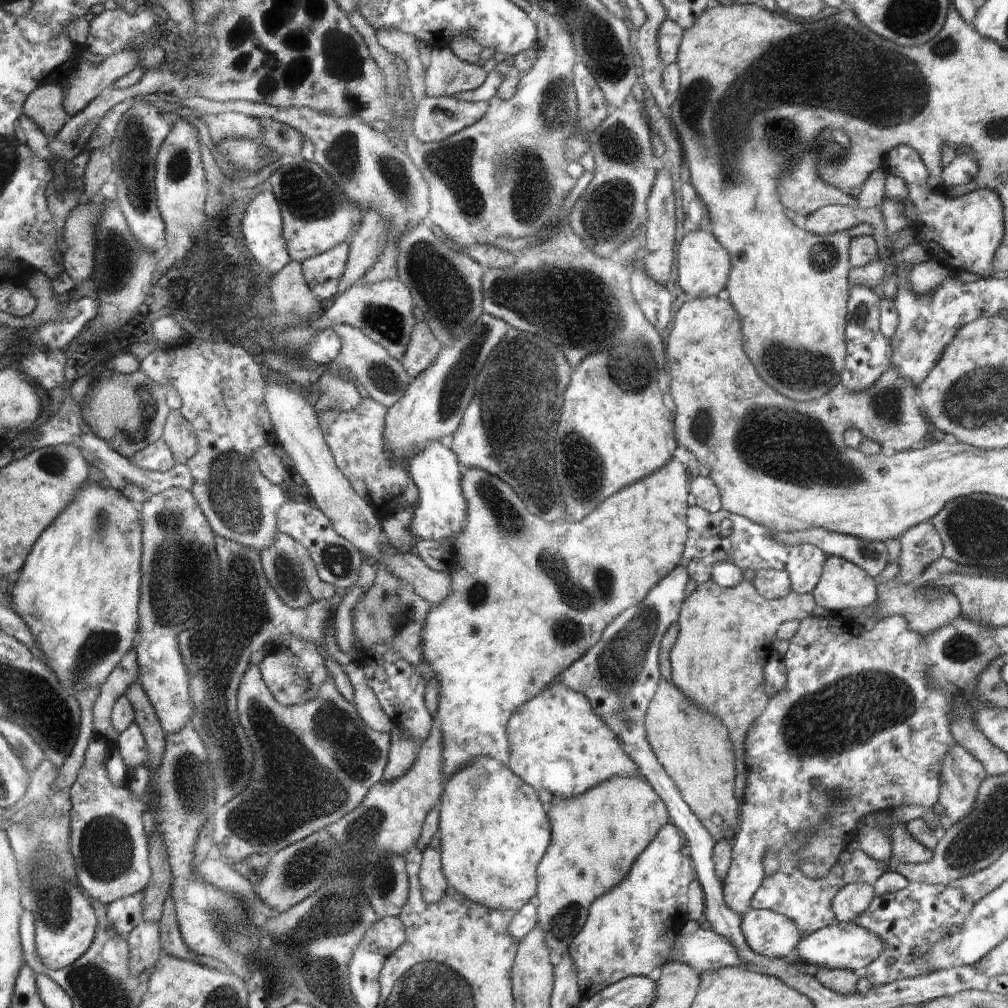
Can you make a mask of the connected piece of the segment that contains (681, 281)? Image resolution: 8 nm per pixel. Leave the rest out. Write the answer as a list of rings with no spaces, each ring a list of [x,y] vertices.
[[[697,229],[689,231],[678,244],[678,284],[680,288],[693,297],[716,297],[716,294],[726,288],[729,282],[730,270],[729,251],[716,240],[712,232]]]

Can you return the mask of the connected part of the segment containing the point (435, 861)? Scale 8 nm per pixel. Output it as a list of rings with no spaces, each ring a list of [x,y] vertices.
[[[429,846],[422,851],[419,883],[421,895],[426,904],[438,902],[447,891],[448,884],[442,870],[441,851],[435,846]]]

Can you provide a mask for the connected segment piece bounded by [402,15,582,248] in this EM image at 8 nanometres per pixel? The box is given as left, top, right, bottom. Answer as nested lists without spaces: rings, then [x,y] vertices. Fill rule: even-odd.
[[[556,15],[548,18],[548,38],[546,44],[538,50],[535,63],[519,76],[513,98],[502,100],[496,97],[498,87],[505,75],[499,71],[487,74],[484,84],[473,91],[455,94],[458,100],[487,101],[487,113],[478,122],[459,130],[456,134],[438,142],[420,142],[412,134],[412,126],[402,124],[404,142],[410,156],[414,156],[414,164],[418,164],[426,182],[430,184],[430,219],[454,244],[464,248],[472,248],[478,244],[492,244],[498,236],[510,238],[528,238],[538,236],[552,220],[559,216],[560,204],[566,198],[574,180],[568,178],[566,166],[566,138],[572,132],[578,132],[578,124],[582,124],[582,104],[577,104],[576,85],[573,83],[573,68],[578,63],[577,52],[573,47],[573,37],[567,24]]]

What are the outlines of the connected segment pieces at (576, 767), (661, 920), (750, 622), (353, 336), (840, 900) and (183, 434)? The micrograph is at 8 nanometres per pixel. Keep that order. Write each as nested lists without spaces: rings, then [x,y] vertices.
[[[560,681],[550,685],[550,688],[545,688],[540,695],[536,695],[533,699],[527,700],[526,704],[522,703],[522,708],[518,708],[518,712],[514,713],[514,720],[508,722],[508,739],[509,748],[512,754],[509,756],[509,769],[516,773],[522,780],[526,781],[531,787],[539,788],[545,797],[558,795],[561,797],[575,797],[583,792],[589,791],[605,780],[612,779],[617,776],[635,777],[640,775],[638,765],[624,752],[620,739],[612,732],[612,729],[592,710],[590,702],[582,693],[573,691],[567,686],[564,686]]]
[[[668,822],[638,856],[627,877],[612,891],[602,895],[602,900],[598,900],[594,908],[589,908],[590,924],[586,924],[586,928],[582,927],[570,943],[568,951],[577,965],[582,998],[589,999],[597,992],[632,975],[647,977],[654,968],[662,967],[672,960],[673,948],[682,934],[682,926],[686,924],[687,892],[693,882],[694,872],[690,868],[690,862],[680,854],[678,830],[672,822]]]
[[[710,579],[692,586],[682,603],[678,638],[671,648],[671,680],[691,701],[717,716],[729,729],[737,752],[737,796],[743,797],[748,768],[745,740],[753,722],[769,701],[765,693],[763,666],[772,653],[779,626],[786,621],[801,621],[817,607],[812,593],[788,593],[779,599],[767,599],[756,587],[742,581],[735,587],[723,587]]]
[[[337,324],[332,329],[341,337],[341,352],[332,364],[336,370],[346,368],[348,372],[352,372],[366,395],[378,401],[378,404],[385,405],[387,409],[404,398],[412,378],[397,357],[393,357],[386,348],[366,336],[361,329],[347,324]]]
[[[845,884],[833,900],[836,918],[840,923],[853,923],[868,908],[875,895],[875,888],[871,884]]]
[[[170,409],[162,438],[169,445],[176,463],[186,465],[199,448],[194,427],[179,409]]]

